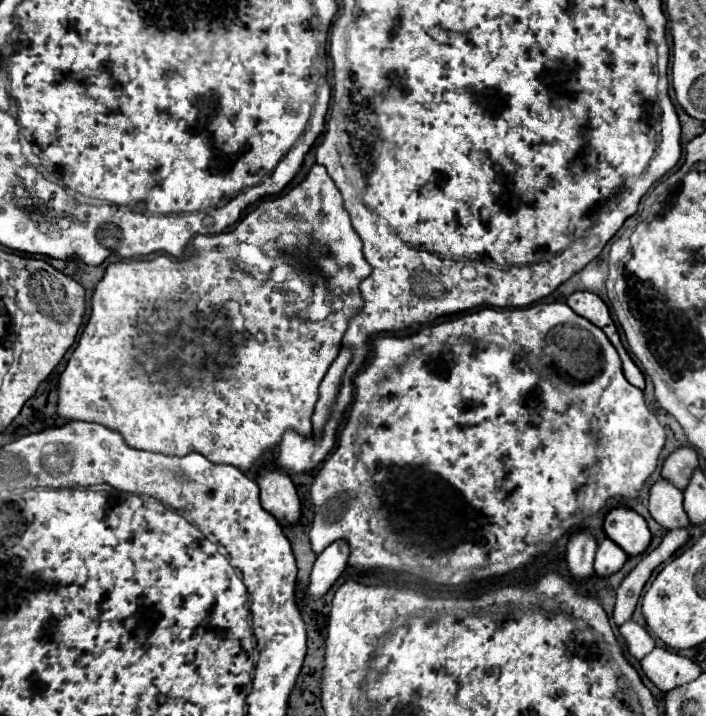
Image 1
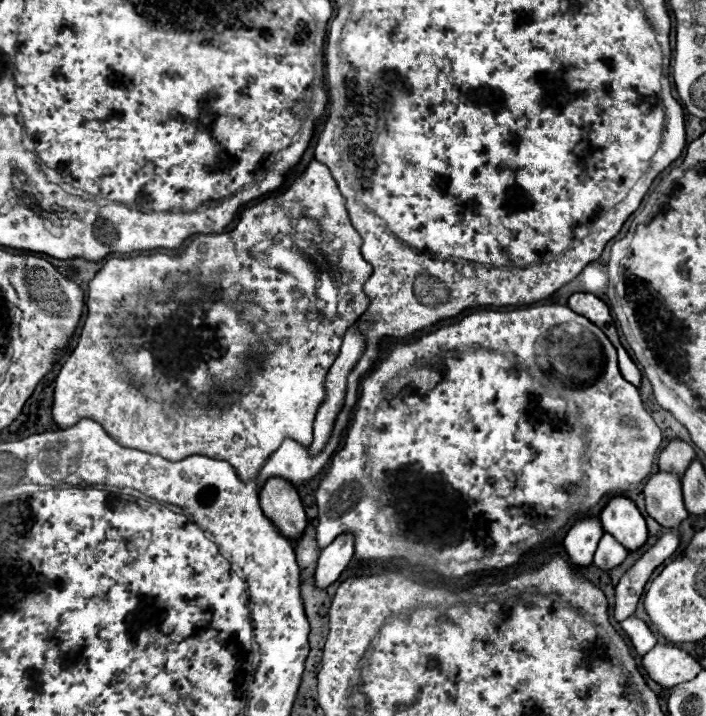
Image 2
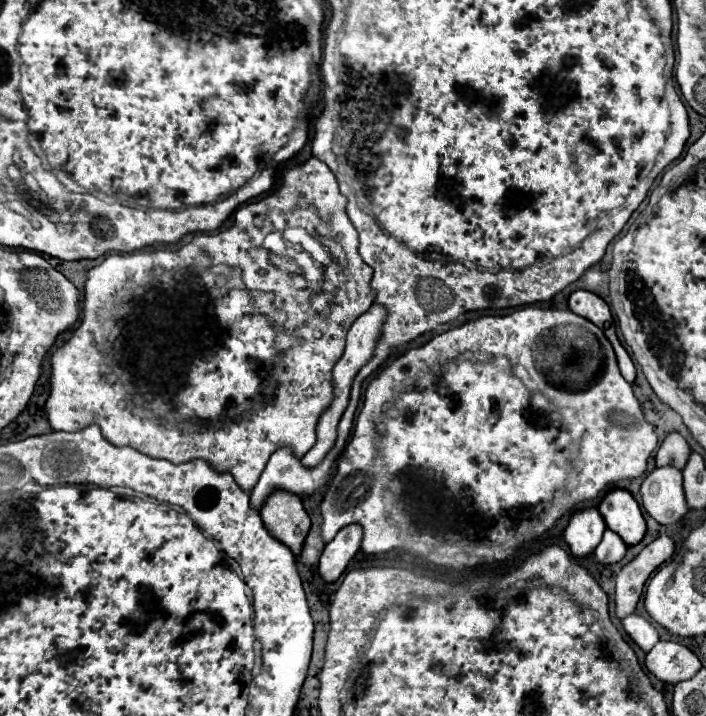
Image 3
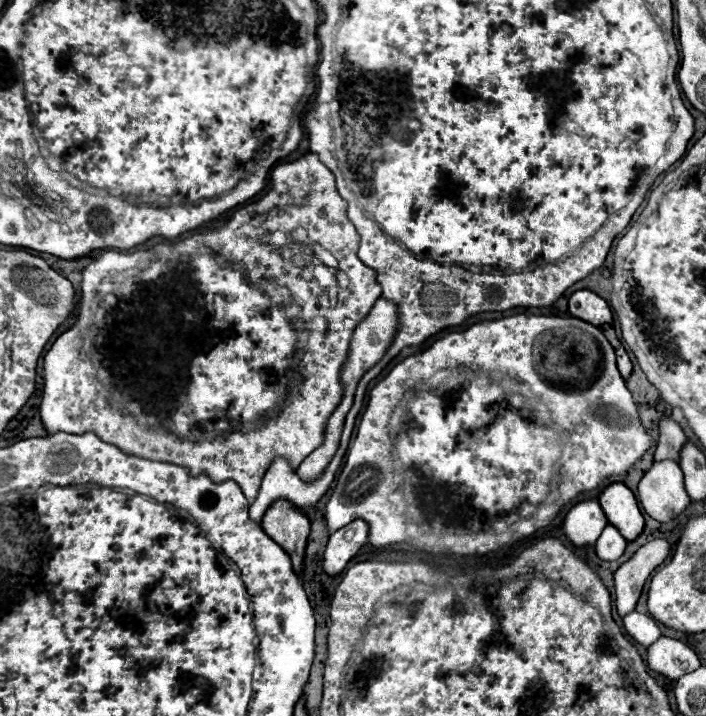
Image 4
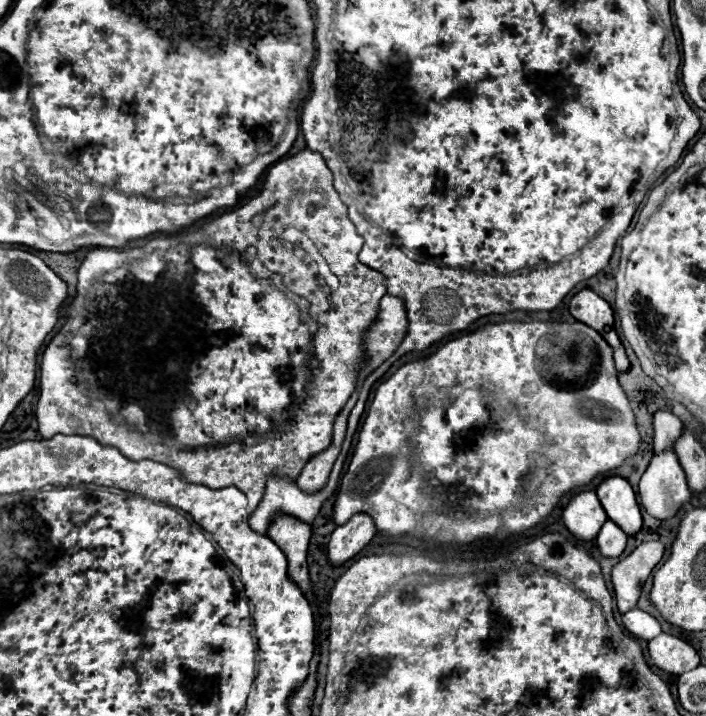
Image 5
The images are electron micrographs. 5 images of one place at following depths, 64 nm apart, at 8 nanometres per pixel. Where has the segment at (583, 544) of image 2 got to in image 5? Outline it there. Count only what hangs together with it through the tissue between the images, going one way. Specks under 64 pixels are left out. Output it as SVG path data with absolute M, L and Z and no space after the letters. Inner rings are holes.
M594 490L578 492L570 498L568 506L562 512L566 528L580 540L590 540L598 534L604 520L608 520L600 500Z

